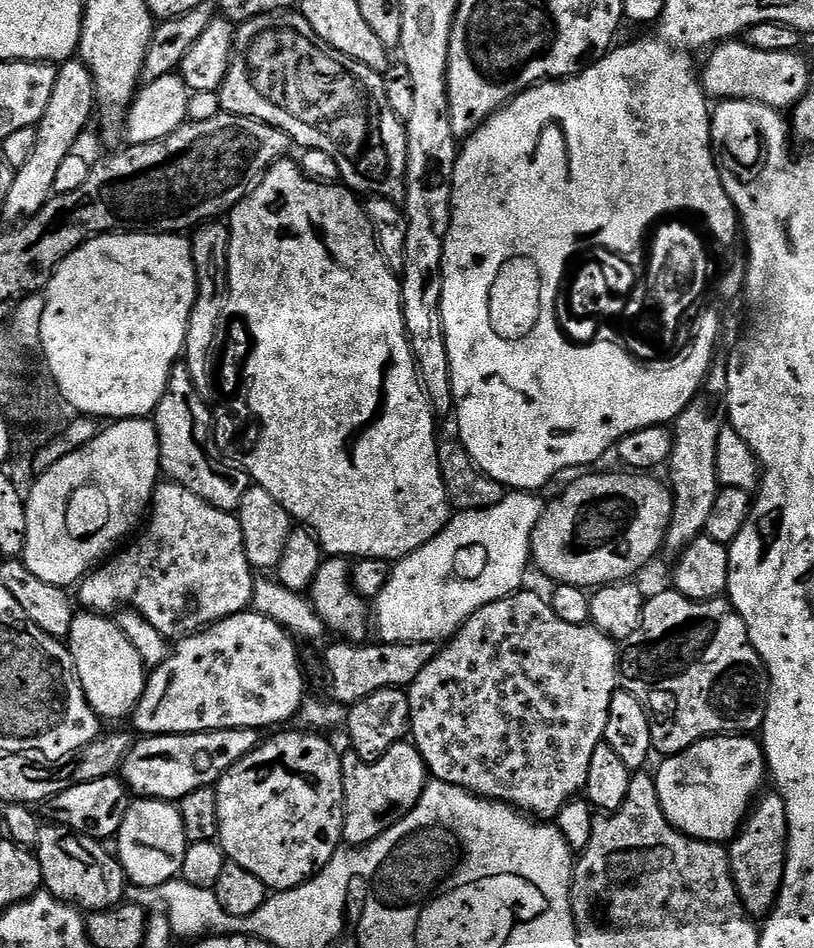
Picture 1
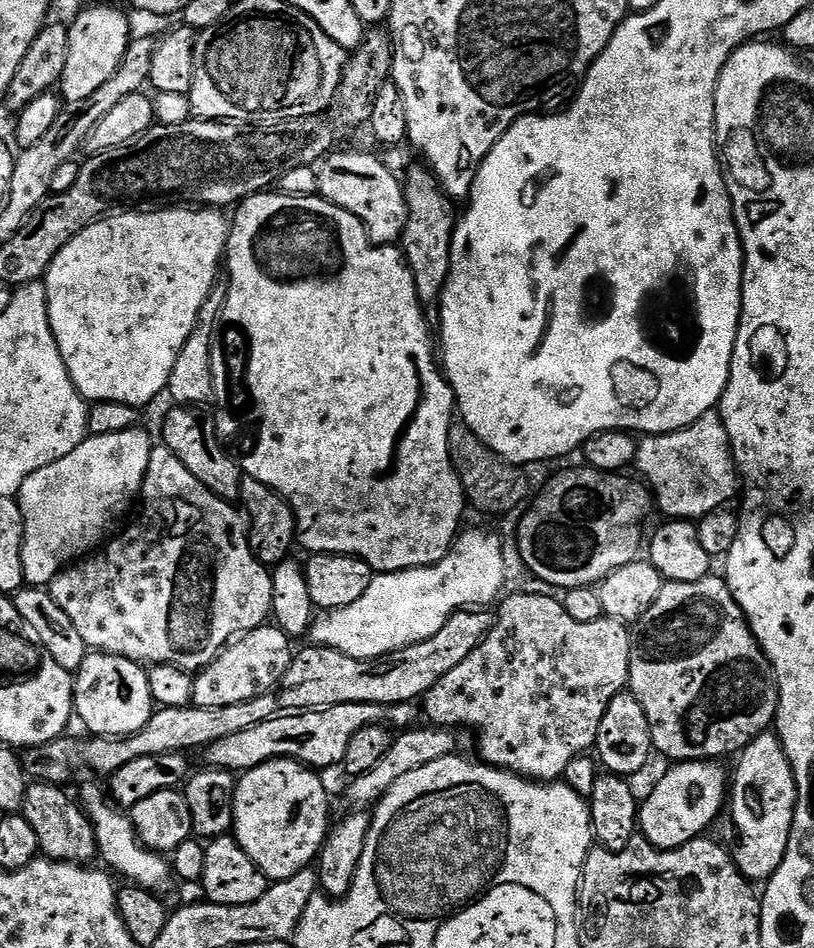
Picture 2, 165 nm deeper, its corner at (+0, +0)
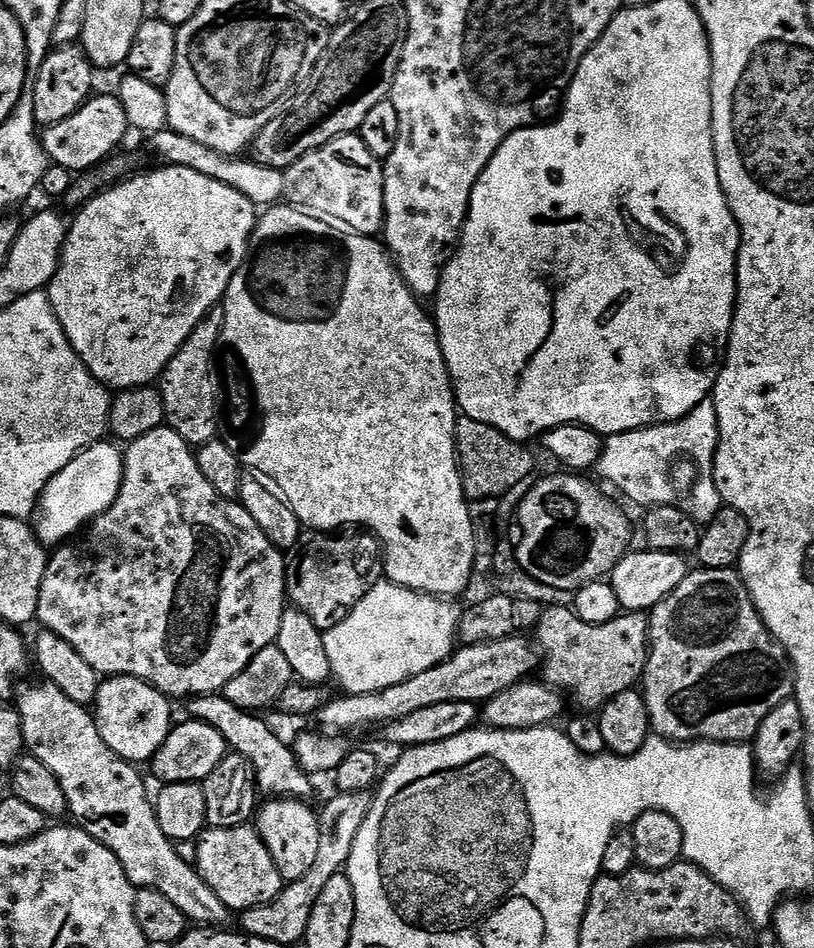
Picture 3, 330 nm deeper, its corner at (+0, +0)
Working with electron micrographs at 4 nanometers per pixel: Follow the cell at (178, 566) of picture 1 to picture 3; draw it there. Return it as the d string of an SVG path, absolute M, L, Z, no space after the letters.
M165 426L158 430L150 430L150 434L142 434L142 438L131 441L123 449L123 454L122 490L118 490L114 506L110 506L110 510L106 510L98 519L93 520L87 531L75 543L65 543L49 555L40 587L36 620L44 623L41 625L47 631L58 634L58 638L66 638L66 642L70 642L70 646L74 646L74 650L78 650L78 654L82 654L82 658L86 658L86 662L90 662L90 666L94 666L94 670L100 673L101 677L133 676L169 698L175 696L191 698L223 693L230 678L238 678L238 674L242 674L242 670L250 666L250 658L254 658L258 650L266 650L266 646L276 642L278 626L282 626L282 614L288 595L284 573L285 553L274 547L270 538L262 534L262 530L258 530L258 522L250 518L248 511L239 502L220 496L218 490L214 490L210 482L206 482L202 470L198 470L195 451L172 428Z

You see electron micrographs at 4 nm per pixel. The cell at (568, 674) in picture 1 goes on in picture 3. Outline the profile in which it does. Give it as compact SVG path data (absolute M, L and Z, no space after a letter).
M545 607L534 629L534 640L542 653L543 683L563 690L567 699L580 707L577 709L599 710L610 698L641 683L650 647L648 616L621 611L610 622L591 624L582 622L571 607Z

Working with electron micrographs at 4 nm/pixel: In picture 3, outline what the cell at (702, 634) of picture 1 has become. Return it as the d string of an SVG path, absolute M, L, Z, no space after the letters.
M700 568L699 571L689 571L688 577L682 582L682 586L678 586L678 590L674 590L674 594L670 594L662 602L658 602L658 606L652 609L648 616L648 642L650 647L648 649L648 661L642 677L642 691L651 731L664 740L673 742L709 740L723 744L742 744L755 737L758 726L762 726L766 714L770 714L770 710L774 710L774 706L779 706L781 702L793 699L794 673L792 660L788 657L788 651L775 640L768 627L764 625L764 619L758 614L752 596L748 592L748 587L744 584L744 580L736 568L727 568L726 570Z

